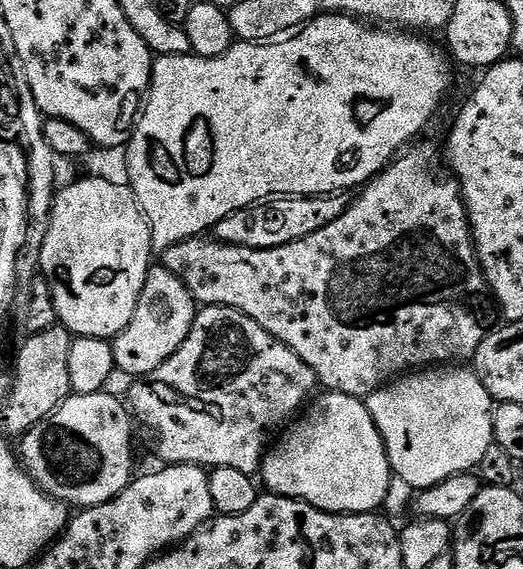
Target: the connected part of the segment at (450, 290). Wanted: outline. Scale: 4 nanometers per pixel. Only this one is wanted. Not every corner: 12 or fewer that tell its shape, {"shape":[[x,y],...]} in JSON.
{"shape":[[404,152],[272,249],[162,250],[365,399],[496,328],[463,189]]}

